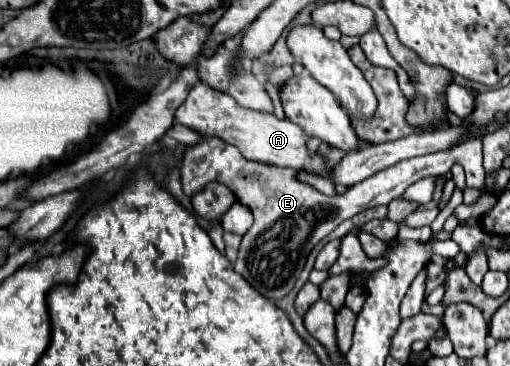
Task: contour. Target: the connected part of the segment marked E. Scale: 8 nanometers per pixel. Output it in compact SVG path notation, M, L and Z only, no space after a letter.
M476 136L468 142L454 146L446 152L434 152L418 158L402 160L364 182L350 186L340 196L324 196L308 184L298 182L296 172L290 168L278 168L268 164L258 164L246 160L236 146L222 142L220 138L204 138L200 144L190 146L184 154L184 162L180 168L182 188L186 196L196 194L208 182L226 184L244 206L248 206L254 214L252 228L244 234L238 260L234 262L234 270L262 296L268 300L284 298L298 280L310 250L324 240L340 222L380 204L390 204L394 198L400 198L404 190L426 176L446 174L452 164L462 164L466 170L468 187L484 188L484 168L482 168L482 138Z

